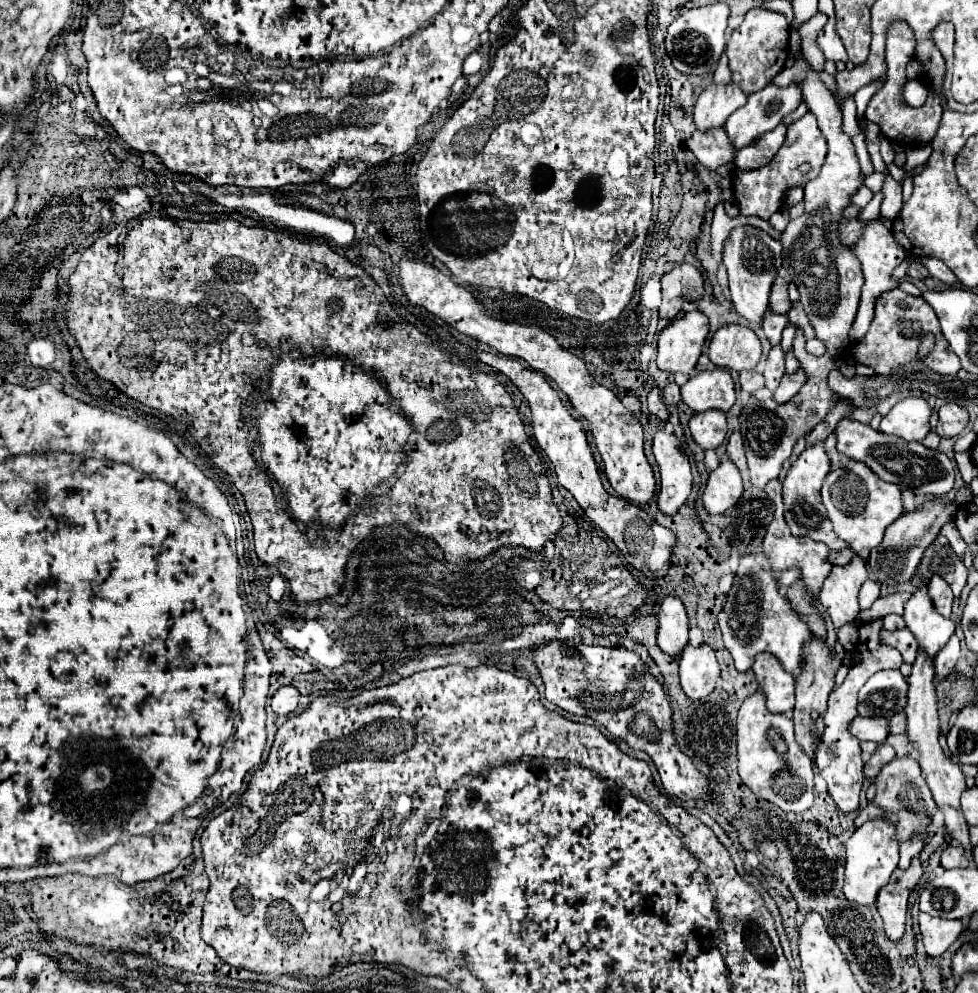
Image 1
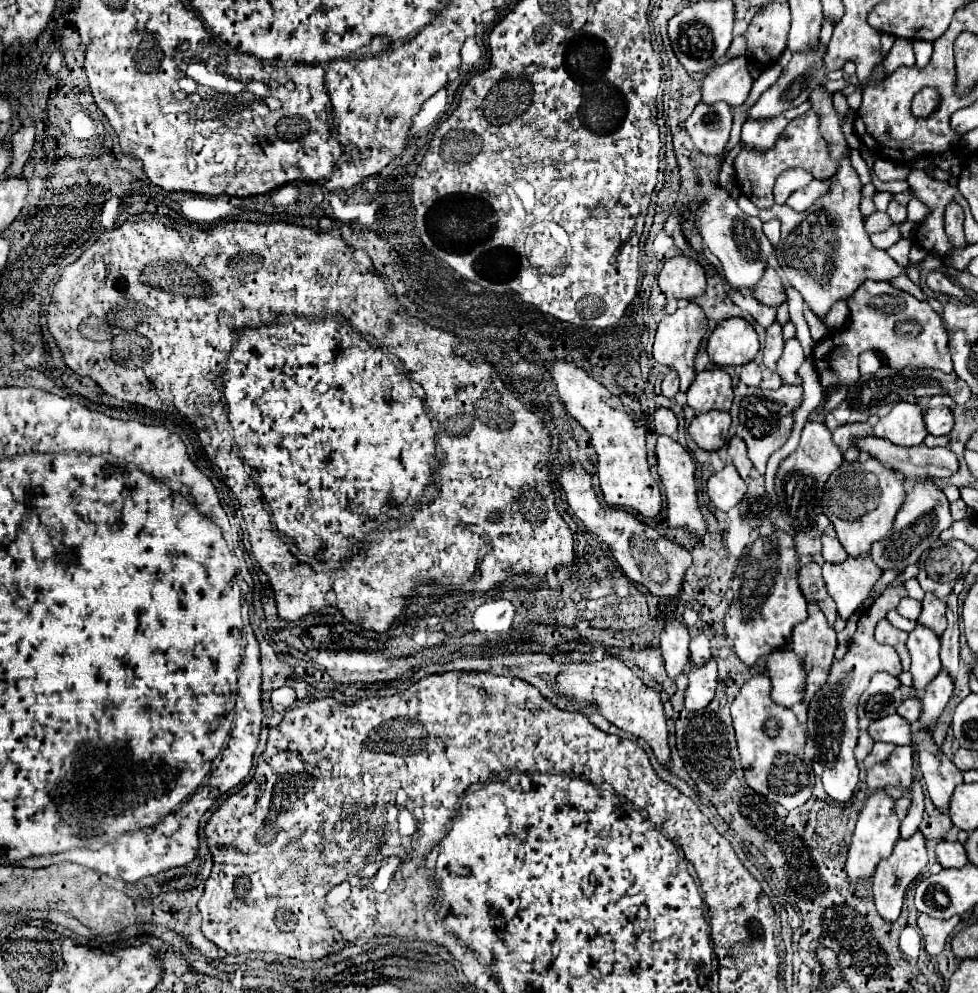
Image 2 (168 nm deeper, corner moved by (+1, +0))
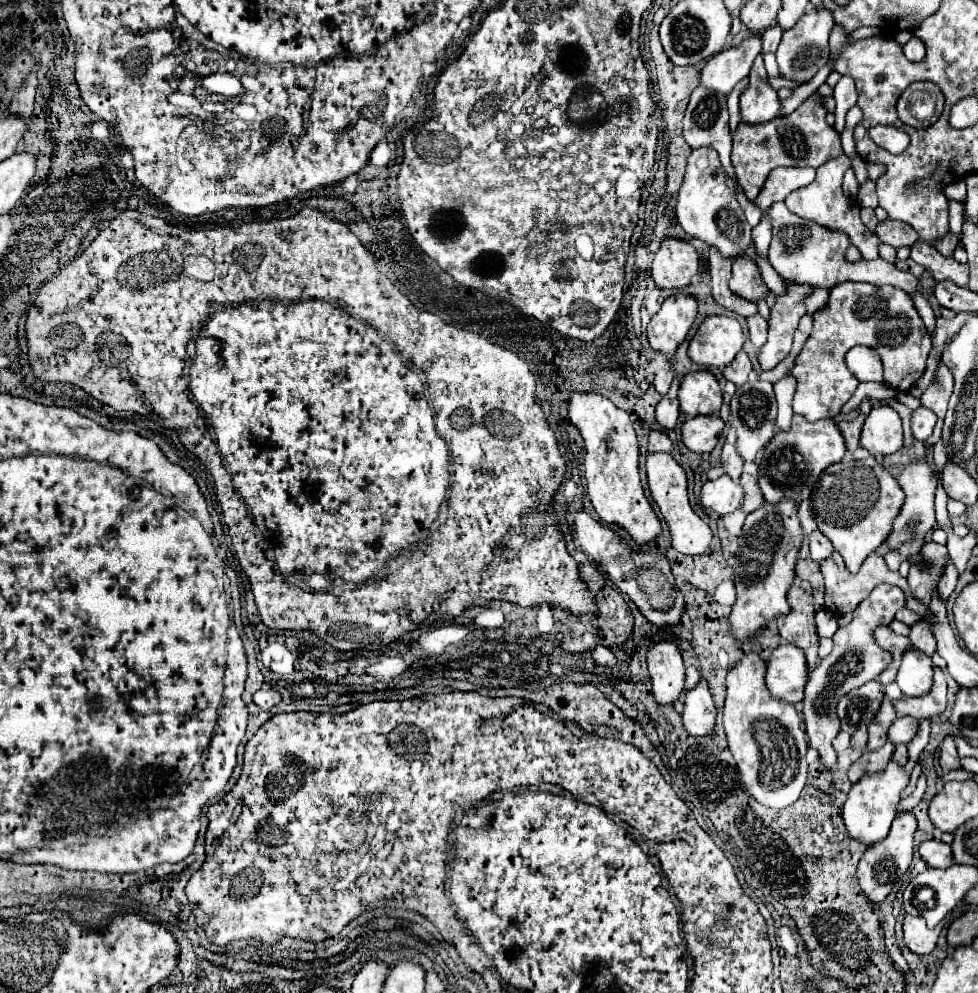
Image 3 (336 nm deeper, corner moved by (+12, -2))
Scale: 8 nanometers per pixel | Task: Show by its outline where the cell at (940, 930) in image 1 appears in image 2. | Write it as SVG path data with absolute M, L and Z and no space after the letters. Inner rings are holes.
M919 914L917 916L917 926L921 930L927 954L937 956L937 954L943 952L947 936L953 932L955 924L957 922L953 922L953 920L933 920L927 914Z

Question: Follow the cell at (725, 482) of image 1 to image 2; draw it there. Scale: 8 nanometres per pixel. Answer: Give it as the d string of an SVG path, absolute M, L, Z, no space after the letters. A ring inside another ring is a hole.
M727 464L721 472L715 472L709 482L707 482L707 492L711 502L727 512L729 508L737 506L745 492L747 492L747 484L741 480L741 476L737 474L737 468L733 468L731 464Z

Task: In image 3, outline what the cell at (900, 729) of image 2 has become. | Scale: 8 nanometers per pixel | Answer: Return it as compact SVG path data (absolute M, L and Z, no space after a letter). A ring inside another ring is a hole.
M896 718L888 728L888 740L892 744L908 744L918 730L918 720L914 718Z

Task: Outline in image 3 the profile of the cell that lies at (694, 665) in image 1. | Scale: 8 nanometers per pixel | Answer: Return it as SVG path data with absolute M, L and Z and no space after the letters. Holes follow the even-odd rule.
M704 678L696 684L696 688L686 690L682 720L684 720L684 728L692 736L714 734L716 708L708 690L708 682Z

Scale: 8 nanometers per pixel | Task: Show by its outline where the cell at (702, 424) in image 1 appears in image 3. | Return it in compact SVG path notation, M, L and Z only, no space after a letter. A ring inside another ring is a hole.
M718 414L694 416L682 424L682 442L696 454L708 454L718 444L724 422Z

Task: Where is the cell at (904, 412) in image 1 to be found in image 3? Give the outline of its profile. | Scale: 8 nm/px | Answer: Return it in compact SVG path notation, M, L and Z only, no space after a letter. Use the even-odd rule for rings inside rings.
M880 406L872 408L868 414L864 426L862 426L862 436L860 444L870 452L870 454L894 454L902 448L904 444L904 434L902 434L902 420L898 412L890 406Z

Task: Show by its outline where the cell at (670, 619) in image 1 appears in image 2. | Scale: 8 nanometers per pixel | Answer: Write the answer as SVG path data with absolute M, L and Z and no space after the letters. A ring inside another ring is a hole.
M669 618L665 630L661 632L661 652L665 660L665 670L671 680L685 672L689 664L689 632L685 624Z

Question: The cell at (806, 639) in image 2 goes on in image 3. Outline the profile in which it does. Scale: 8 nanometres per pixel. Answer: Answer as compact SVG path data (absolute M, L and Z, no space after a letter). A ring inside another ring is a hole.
M794 580L790 592L788 592L788 604L790 614L780 616L776 620L780 636L790 642L792 646L798 646L806 654L808 668L814 668L818 660L818 632L814 622L814 606L812 606L812 588L804 580Z

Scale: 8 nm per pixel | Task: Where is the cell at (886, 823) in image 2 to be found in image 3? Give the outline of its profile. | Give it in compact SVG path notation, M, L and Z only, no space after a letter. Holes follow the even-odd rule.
M920 720L916 736L908 742L910 760L908 760L906 768L898 768L894 762L890 762L882 774L864 776L858 784L852 786L852 790L848 794L848 800L844 802L844 808L842 808L842 818L844 818L846 830L848 830L852 840L856 840L864 846L872 846L872 844L882 842L888 836L890 824L896 818L896 808L898 808L898 802L900 802L900 794L908 786L910 772L916 766L916 760L918 760L920 752L928 744L928 736L930 736L930 720Z

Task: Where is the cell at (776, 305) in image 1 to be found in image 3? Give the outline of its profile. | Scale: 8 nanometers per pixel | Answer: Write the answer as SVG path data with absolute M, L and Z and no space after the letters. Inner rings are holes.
M740 256L740 258L734 260L730 290L736 296L746 298L750 302L760 302L760 300L764 300L768 296L768 288L766 288L764 280L762 280L760 268L748 256Z

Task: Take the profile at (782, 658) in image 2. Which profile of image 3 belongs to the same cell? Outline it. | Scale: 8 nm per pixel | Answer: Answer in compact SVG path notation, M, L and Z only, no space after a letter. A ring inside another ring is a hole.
M792 644L778 646L770 660L766 672L766 686L776 700L798 704L804 696L804 686L808 680L804 652Z

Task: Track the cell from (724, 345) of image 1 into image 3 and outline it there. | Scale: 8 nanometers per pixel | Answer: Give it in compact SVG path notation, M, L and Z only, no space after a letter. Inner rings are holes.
M710 316L706 318L696 336L690 340L688 356L700 366L724 368L742 350L744 332L736 318Z

